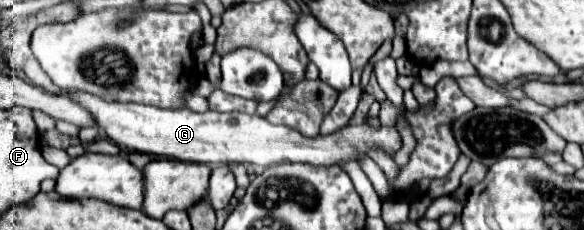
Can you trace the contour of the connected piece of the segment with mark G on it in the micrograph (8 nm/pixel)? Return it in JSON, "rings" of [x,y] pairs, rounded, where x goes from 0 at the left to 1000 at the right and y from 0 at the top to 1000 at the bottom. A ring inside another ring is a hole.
{"rings":[[[113,400],[113,409],[120,417],[120,435],[140,452],[140,470],[147,470],[161,504],[161,522],[168,522],[168,557],[178,574],[178,591],[185,591],[202,635],[209,635],[209,643],[216,635],[216,652],[247,661],[247,670],[260,670],[260,678],[274,678],[274,687],[298,687],[298,696],[312,696],[312,704],[342,704],[342,713],[432,704],[432,713],[445,713],[445,722],[466,722],[476,704],[524,704],[524,713],[538,713],[538,722],[568,722],[586,696],[613,696],[613,670],[616,661],[630,670],[627,652],[634,635],[654,635],[664,678],[675,678],[688,635],[688,609],[675,548],[664,548],[664,557],[654,548],[654,557],[640,565],[627,539],[616,539],[616,548],[592,548],[565,591],[527,600],[493,548],[469,548],[445,504],[428,504],[428,496],[414,496],[414,487],[380,496],[380,487],[356,478],[356,487],[339,496],[322,470],[291,478],[291,470],[264,470],[264,461],[243,461],[243,452],[182,443],[171,417],[154,417],[154,400]]]}

